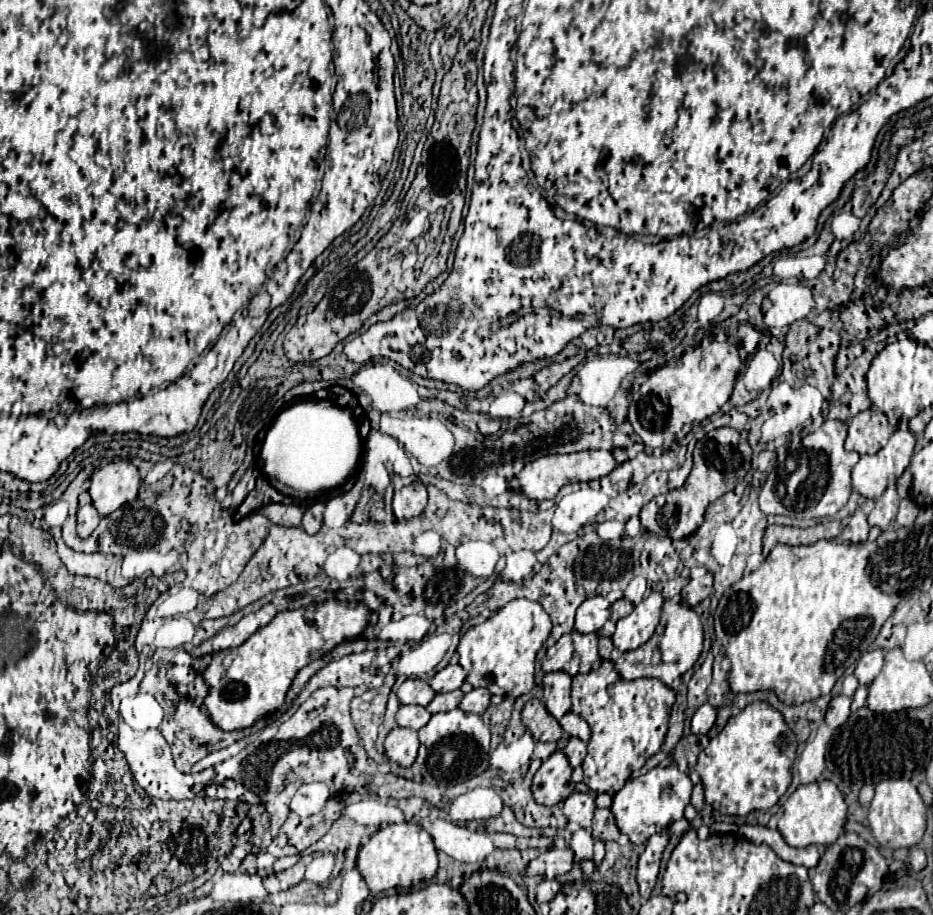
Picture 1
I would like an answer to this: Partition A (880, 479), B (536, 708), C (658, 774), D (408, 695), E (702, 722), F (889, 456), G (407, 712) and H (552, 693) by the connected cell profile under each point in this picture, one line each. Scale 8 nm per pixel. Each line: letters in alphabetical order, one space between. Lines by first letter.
A F
B
C
D
E
G
H

